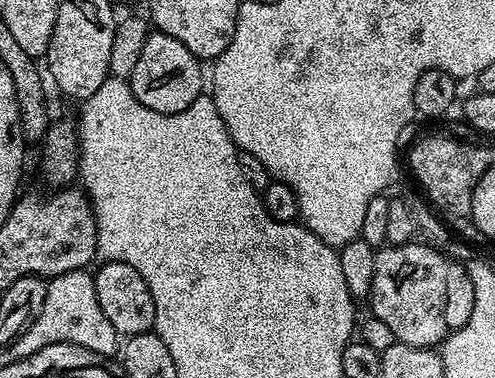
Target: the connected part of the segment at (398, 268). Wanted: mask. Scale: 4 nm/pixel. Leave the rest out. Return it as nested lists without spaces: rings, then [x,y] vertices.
[[[419,244],[387,245],[376,252],[369,313],[389,326],[398,344],[429,349],[438,346],[449,332],[447,276],[452,262],[436,246],[435,250],[431,245]]]

